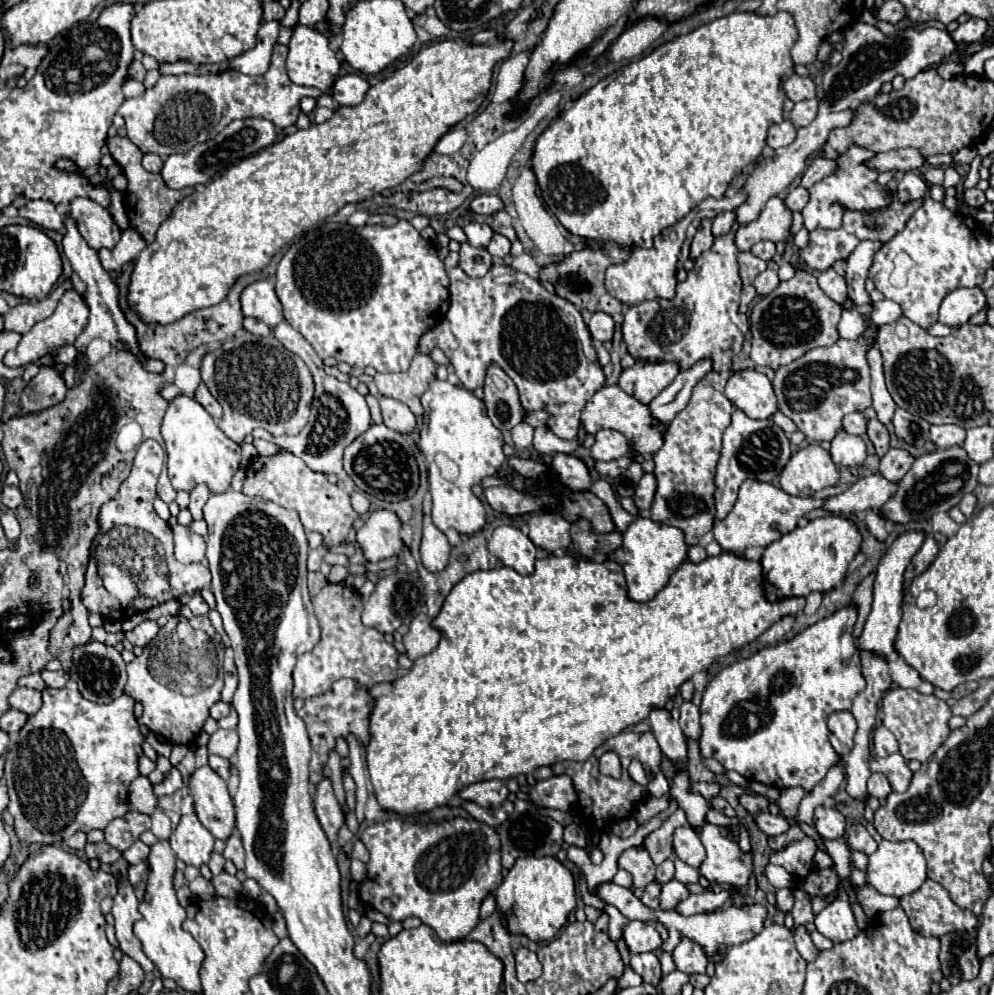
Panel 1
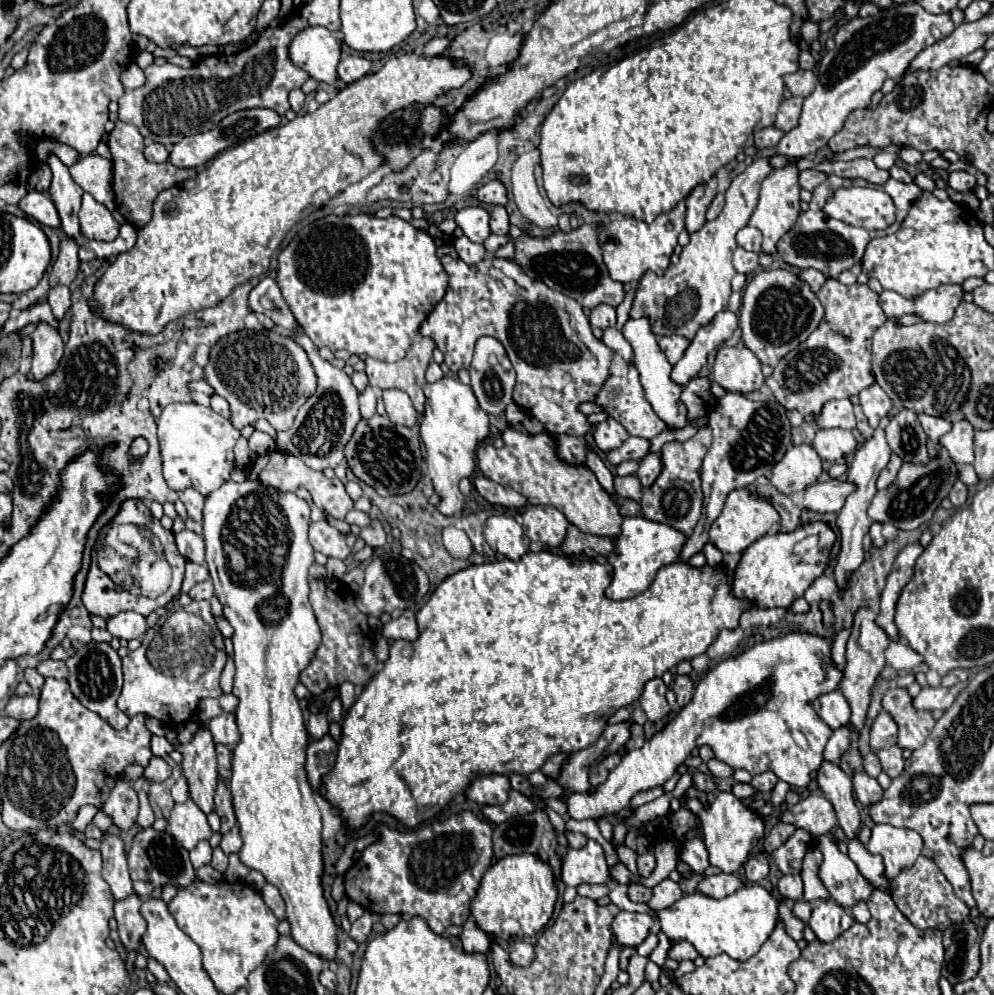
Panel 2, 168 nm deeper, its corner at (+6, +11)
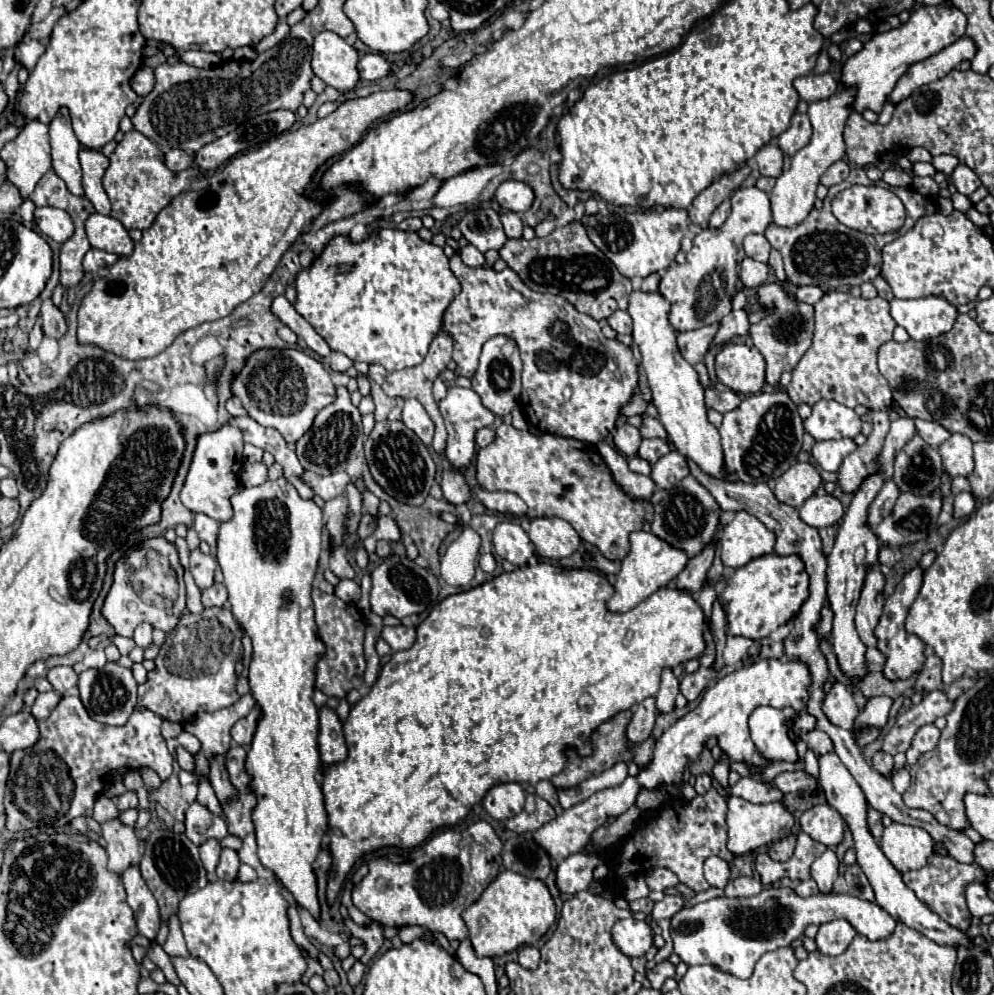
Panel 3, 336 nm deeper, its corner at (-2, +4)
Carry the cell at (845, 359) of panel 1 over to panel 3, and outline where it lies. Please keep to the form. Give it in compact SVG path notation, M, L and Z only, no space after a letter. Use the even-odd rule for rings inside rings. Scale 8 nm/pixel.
M829 291L825 293L815 305L815 337L807 353L801 357L797 367L793 369L793 379L787 385L787 393L793 399L793 403L801 405L813 405L819 399L833 399L837 403L843 403L847 407L857 407L863 405L869 411L885 411L893 405L893 395L887 379L879 373L877 369L877 351L883 343L891 341L895 321L889 313L889 303L881 297L875 299L863 299L863 297L851 297L849 293L839 293L839 291Z

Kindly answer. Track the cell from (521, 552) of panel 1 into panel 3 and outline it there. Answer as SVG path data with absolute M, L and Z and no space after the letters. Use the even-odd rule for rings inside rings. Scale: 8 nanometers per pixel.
M505 521L495 527L493 547L501 559L507 559L513 565L525 565L529 557L535 555L535 545L521 529L521 525Z

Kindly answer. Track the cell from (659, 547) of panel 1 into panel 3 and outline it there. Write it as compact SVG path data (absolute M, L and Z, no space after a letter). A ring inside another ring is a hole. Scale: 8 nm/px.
M645 531L631 533L631 551L623 559L621 571L615 575L615 595L609 599L607 609L611 613L627 613L657 589L667 587L683 571L685 563L687 555L683 551L677 551L675 547L669 547L663 539L657 539L657 535Z

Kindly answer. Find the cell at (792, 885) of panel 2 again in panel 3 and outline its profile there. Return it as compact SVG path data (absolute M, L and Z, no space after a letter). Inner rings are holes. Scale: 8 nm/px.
M807 879L807 881L801 881L797 887L795 887L795 893L801 895L801 897L811 897L811 895L817 895L819 893L819 887L813 879Z

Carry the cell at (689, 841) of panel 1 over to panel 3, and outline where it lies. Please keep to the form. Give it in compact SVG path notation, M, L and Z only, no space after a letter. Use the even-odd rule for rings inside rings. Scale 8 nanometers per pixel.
M709 857L705 861L705 879L711 887L725 887L727 881L731 877L731 869L729 869L729 863L719 859L719 857Z

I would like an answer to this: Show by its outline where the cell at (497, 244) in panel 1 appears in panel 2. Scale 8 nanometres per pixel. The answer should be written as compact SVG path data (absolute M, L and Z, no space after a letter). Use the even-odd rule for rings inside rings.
M495 206L491 212L491 232L497 236L507 236L509 232L509 218L503 206Z

